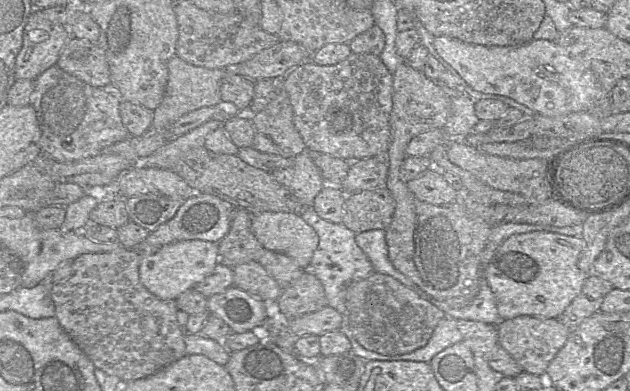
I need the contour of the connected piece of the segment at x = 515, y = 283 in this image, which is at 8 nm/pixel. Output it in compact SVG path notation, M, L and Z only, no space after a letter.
M546 231L514 234L504 240L485 266L500 318L529 315L557 319L581 293L588 277L578 267L584 248L582 237Z

